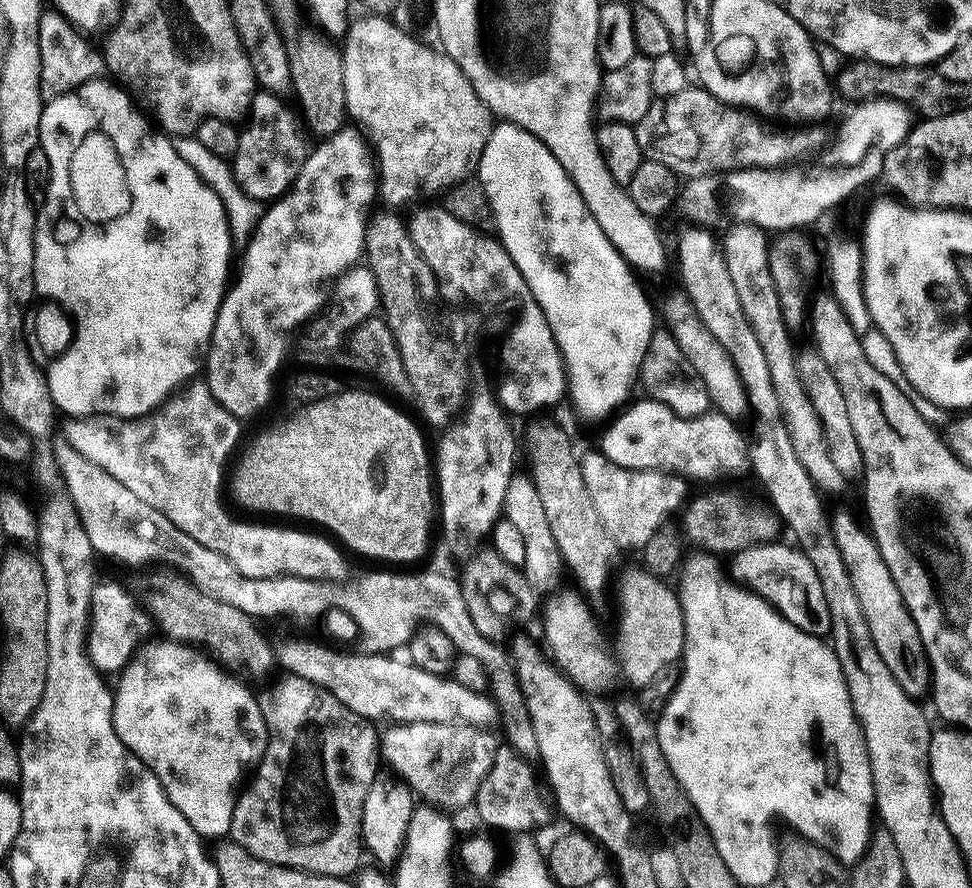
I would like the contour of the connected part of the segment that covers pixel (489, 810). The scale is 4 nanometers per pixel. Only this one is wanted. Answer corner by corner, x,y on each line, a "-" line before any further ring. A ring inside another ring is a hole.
504,746
497,751
494,766
478,786
474,809
484,824
492,828
501,828
511,834
531,833
532,827
543,818
540,796
536,793
536,778
532,766
517,756
512,748

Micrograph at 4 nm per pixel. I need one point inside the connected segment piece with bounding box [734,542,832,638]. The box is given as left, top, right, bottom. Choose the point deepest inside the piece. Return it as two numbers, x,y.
783,576

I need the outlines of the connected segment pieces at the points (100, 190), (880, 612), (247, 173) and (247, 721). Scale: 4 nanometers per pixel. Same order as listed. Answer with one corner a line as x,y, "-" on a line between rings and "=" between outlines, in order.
101,78
86,82
81,88
75,88
64,96
47,101
40,110
39,147
49,159
50,179
43,193
44,203
36,212
34,282
39,295
42,294
49,301
61,304
74,321
71,346
60,356
55,357
49,363
52,365
47,365
46,368
52,402
68,418
74,416
144,418
157,411
179,389
176,387
183,380
190,379
199,368
201,371
201,361
199,364
196,359
199,356
201,359
202,353
212,339
216,315
220,313
220,305
226,285
229,283
228,259
232,256
234,237
228,230
228,216
224,213
220,199
214,194
211,186
206,184
204,179
180,157
175,143
163,131
153,127
149,117
143,111
140,113
135,106
137,107
133,97
119,83
=
840,512
831,523
832,532
844,556
850,582
854,582
854,594
858,594
858,603
862,605
862,614
866,614
866,626
870,626
870,638
886,662
886,670
894,674
898,686
911,698
927,697
932,686
932,668
928,665
928,655
922,646
922,634
914,626
914,618
875,545
869,537
862,536
858,525
854,524
846,513
=
259,91
251,107
251,116
254,116
252,127
240,132
240,149
236,151
230,167
240,187
257,202
271,201
280,198
291,189
292,183
298,178
298,174
304,165
310,151
309,145
304,145
304,134
300,130
300,124
296,116
284,105
285,101
273,92
=
160,638
160,641
157,644
148,644
143,648
143,646
137,647
135,649
134,655
128,662
124,665
122,671
119,673
118,678
120,678
120,685
115,685
114,688
114,702
113,702
113,722
114,726
116,727
116,733
118,734
118,738
124,743
125,748
128,751
133,752
139,760
144,761
144,764
149,768
150,771
156,775
158,778
158,782
162,786
162,790
168,796
168,801
172,803
173,806
176,807
177,810
182,814
182,818
186,818
186,822
190,822
190,826
198,835
202,838
208,838
208,836
220,836
216,838
224,838
231,833
232,830
232,819
234,818
234,806
236,805
238,799
238,793
241,791
242,783
240,784
240,779
244,776
244,771
249,768
249,770
255,769
257,765
259,765
260,759
264,757
264,751
268,749
268,731
266,730
266,726
264,725
264,719
262,718
262,710
260,709
260,701
254,695
252,696
252,692
250,689
247,688
244,684
239,684
238,681
235,680
236,676
233,675
231,671
225,670
211,655
206,654
203,656
204,653
201,651
199,647
193,646
191,643
179,643
174,640
170,640
167,638

